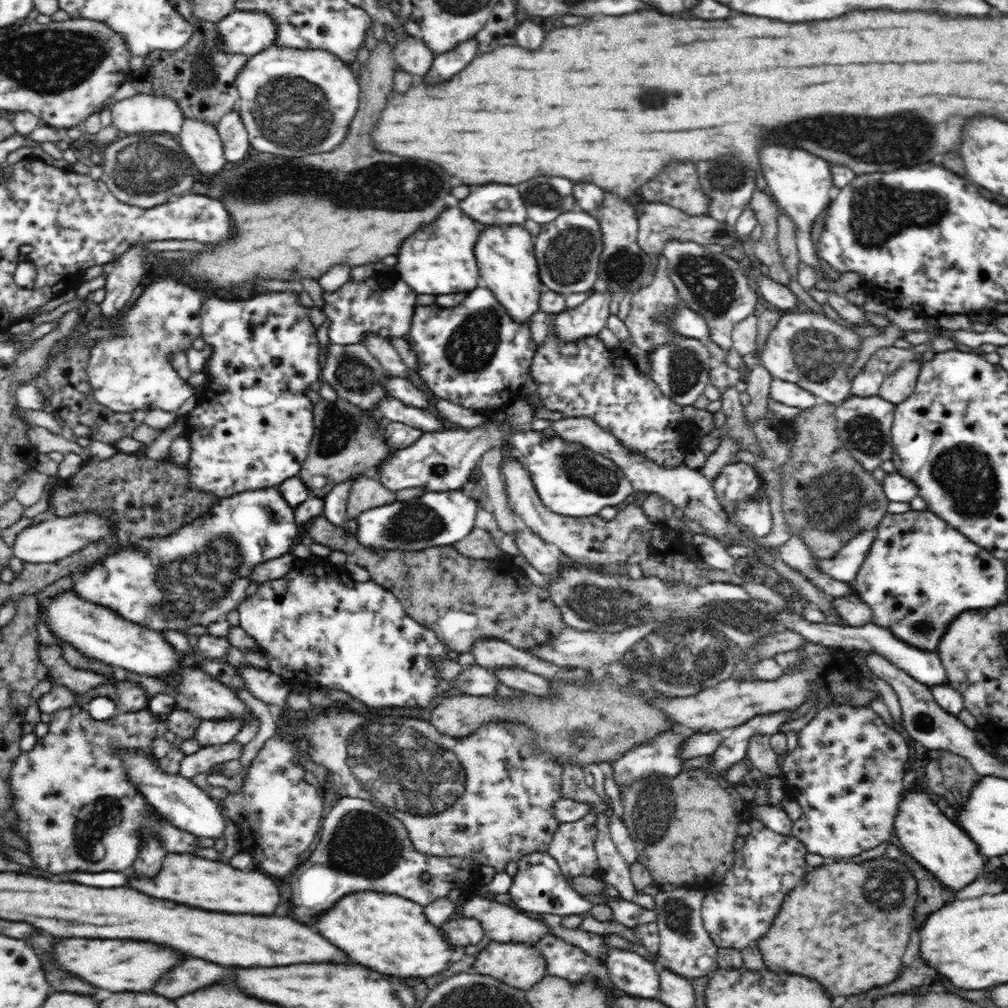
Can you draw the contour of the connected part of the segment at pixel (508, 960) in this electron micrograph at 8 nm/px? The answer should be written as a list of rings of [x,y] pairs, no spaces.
[[[494,941],[484,942],[472,971],[498,978],[514,988],[528,990],[546,977],[544,960],[534,944]]]

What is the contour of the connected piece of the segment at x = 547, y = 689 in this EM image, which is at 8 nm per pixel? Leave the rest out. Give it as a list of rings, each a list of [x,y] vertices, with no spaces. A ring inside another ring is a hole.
[[[500,666],[500,668],[488,669],[488,671],[498,679],[498,682],[512,689],[536,696],[548,696],[548,694],[554,696],[550,682],[546,681],[543,676],[521,666]]]

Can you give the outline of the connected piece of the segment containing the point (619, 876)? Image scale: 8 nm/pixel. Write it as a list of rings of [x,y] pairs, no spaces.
[[[606,818],[597,820],[598,834],[595,844],[604,882],[616,888],[620,898],[631,900],[644,908],[655,909],[655,901],[652,896],[636,894],[637,890],[630,879],[630,866],[620,856],[610,837],[610,829],[606,826],[606,822],[608,822]]]

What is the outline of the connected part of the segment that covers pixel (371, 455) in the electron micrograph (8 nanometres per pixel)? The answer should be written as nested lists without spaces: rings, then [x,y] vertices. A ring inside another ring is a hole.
[[[340,396],[336,400],[321,398],[312,404],[312,410],[315,433],[298,475],[316,497],[325,498],[337,484],[352,477],[379,474],[381,466],[396,450],[386,442],[387,421],[378,413],[364,410]]]

